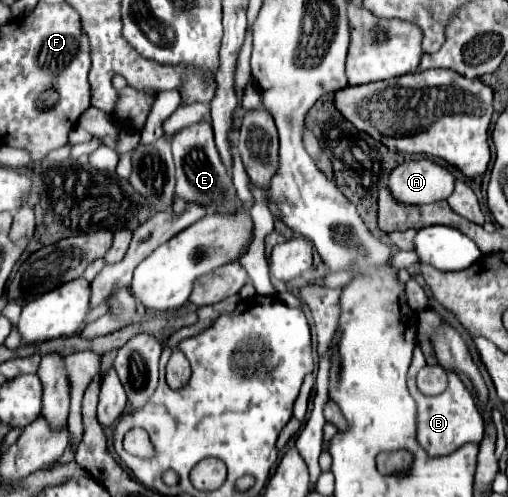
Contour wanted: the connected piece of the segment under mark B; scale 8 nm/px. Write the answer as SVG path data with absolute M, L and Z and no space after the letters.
M416 347L412 365L408 369L408 389L418 405L418 443L422 445L422 449L430 457L440 457L440 455L454 453L456 449L464 447L466 443L478 445L484 437L484 421L482 421L482 415L476 411L472 395L464 387L464 383L456 377L456 373L452 373L450 381L448 381L448 389L436 397L428 397L416 387L416 375L424 365L426 365L424 355L422 355L420 347Z

